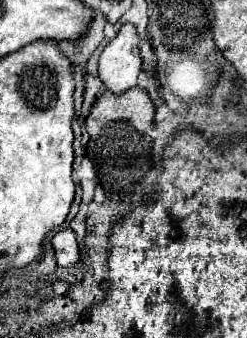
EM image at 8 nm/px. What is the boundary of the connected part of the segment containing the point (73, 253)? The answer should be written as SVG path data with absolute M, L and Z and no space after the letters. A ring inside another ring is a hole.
M61 229L53 235L51 239L51 245L55 249L55 259L57 259L57 265L61 267L69 267L69 265L75 265L77 259L79 259L79 245L77 245L77 237L75 237L75 231L73 229Z

